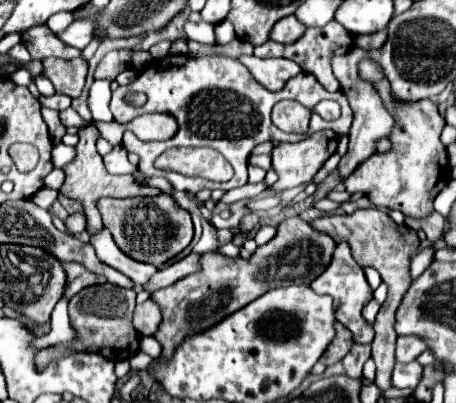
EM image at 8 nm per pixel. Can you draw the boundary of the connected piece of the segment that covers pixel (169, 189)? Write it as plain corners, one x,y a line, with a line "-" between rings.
137,169
134,172
133,176
135,179
140,179
144,181
146,184
148,184
149,186
156,187
160,189
161,192
166,193
171,197
173,197
173,187
166,178
163,177
149,178
145,176
139,169

